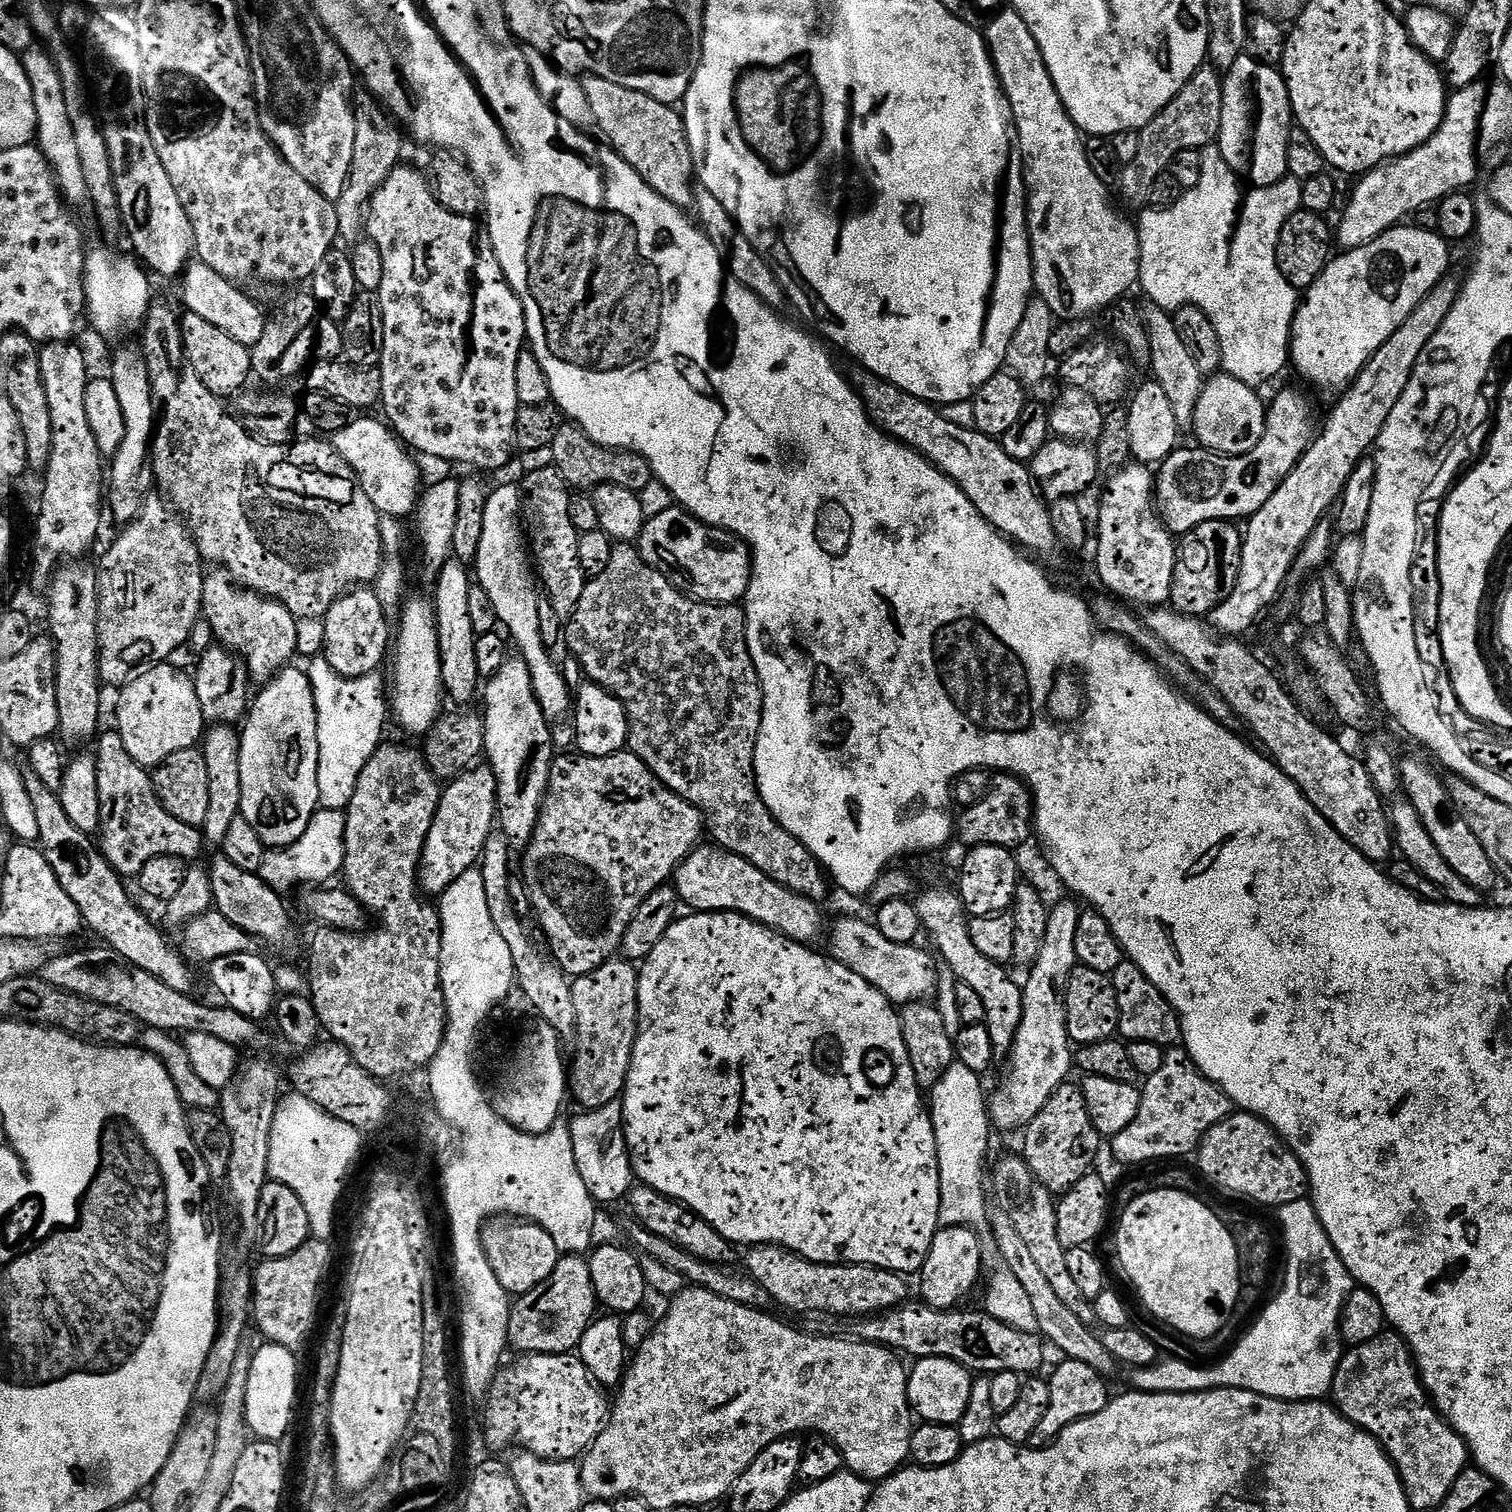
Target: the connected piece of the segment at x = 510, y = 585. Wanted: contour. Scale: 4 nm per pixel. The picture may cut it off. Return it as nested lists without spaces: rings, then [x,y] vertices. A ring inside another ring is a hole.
[[[515,483],[504,484],[501,488],[494,489],[492,493],[490,491],[487,493],[482,514],[481,538],[478,539],[477,556],[474,561],[474,580],[490,602],[495,623],[499,627],[501,624],[512,635],[513,642],[520,647],[519,655],[528,667],[532,689],[536,692],[536,700],[540,703],[544,717],[550,722],[556,722],[562,719],[568,711],[571,713],[574,708],[573,693],[571,690],[569,692],[563,674],[556,672],[556,664],[548,657],[548,652],[544,649],[544,636],[540,633],[540,602],[542,606],[542,600],[538,595],[537,581],[534,579],[534,568],[530,563],[529,553],[526,551],[526,537],[522,531],[520,518],[520,490]]]

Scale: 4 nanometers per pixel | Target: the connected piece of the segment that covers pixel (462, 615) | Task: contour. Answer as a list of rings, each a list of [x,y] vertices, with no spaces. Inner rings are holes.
[[[456,562],[445,563],[444,567],[439,569],[434,591],[436,591],[436,600],[434,599],[436,629],[440,643],[440,682],[447,699],[449,696],[456,703],[453,705],[468,706],[471,705],[468,703],[475,696],[477,699],[478,685],[482,680],[476,669],[478,636],[472,627],[472,619],[470,618],[469,569]],[[476,683],[478,683],[477,688]]]

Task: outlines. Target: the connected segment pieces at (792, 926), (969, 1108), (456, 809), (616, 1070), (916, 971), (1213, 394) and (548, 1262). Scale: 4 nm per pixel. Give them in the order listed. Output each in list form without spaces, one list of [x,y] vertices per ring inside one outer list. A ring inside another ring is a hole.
[[[697,846],[684,860],[680,861],[679,868],[674,873],[674,887],[676,895],[681,901],[689,904],[689,909],[697,912],[736,912],[739,916],[750,918],[756,924],[763,924],[765,928],[795,940],[797,944],[811,945],[812,940],[819,941],[825,931],[824,916],[820,913],[821,905],[808,900],[796,892],[789,891],[782,885],[769,879],[764,872],[758,870],[748,860],[736,856],[719,846]]]
[[[954,1062],[950,1067],[947,1068],[946,1074],[942,1076],[935,1084],[935,1086],[929,1091],[928,1096],[930,1096],[930,1102],[928,1101],[928,1113],[931,1120],[931,1128],[934,1130],[934,1138],[935,1138],[935,1158],[938,1164],[938,1176],[939,1176],[939,1206],[938,1206],[938,1222],[940,1224],[940,1228],[970,1228],[974,1232],[979,1234],[981,1239],[981,1245],[983,1247],[991,1247],[993,1245],[993,1238],[991,1236],[991,1232],[989,1230],[989,1217],[990,1210],[986,1208],[986,1200],[988,1204],[988,1198],[986,1195],[986,1184],[982,1182],[982,1160],[988,1150],[988,1142],[990,1140],[990,1130],[992,1131],[992,1124],[990,1121],[990,1117],[987,1113],[987,1101],[986,1094],[984,1096],[982,1092],[982,1088],[980,1086],[981,1077],[965,1066],[965,1064]]]
[[[473,767],[449,784],[452,785],[449,788],[447,785],[440,793],[440,801],[420,854],[418,888],[425,897],[439,898],[452,882],[477,867],[484,851],[484,842],[493,835],[494,821],[498,816],[496,779],[491,768]]]
[[[612,958],[607,962],[595,968],[592,972],[587,972],[581,976],[575,977],[571,981],[571,990],[574,1004],[574,1018],[576,1019],[574,1041],[576,1040],[576,1049],[572,1052],[572,1060],[570,1056],[570,1063],[566,1068],[566,1084],[570,1089],[570,1096],[577,1100],[581,1104],[581,1109],[589,1110],[602,1106],[606,1106],[608,1102],[612,1102],[615,1099],[621,1099],[621,1093],[624,1091],[624,1083],[628,1077],[628,1067],[630,1066],[630,1058],[632,1057],[632,1046],[636,1040],[636,998],[638,994],[638,972],[635,967],[629,961],[623,958]]]
[[[844,918],[835,922],[830,932],[822,938],[824,952],[829,959],[836,960],[847,969],[854,971],[860,978],[865,978],[884,997],[896,1006],[921,1003],[933,992],[936,974],[929,956],[917,945],[889,944],[885,938],[873,932],[871,925],[854,918]]]
[[[1213,375],[1201,387],[1200,397],[1198,398],[1196,409],[1192,415],[1190,428],[1191,431],[1196,431],[1197,442],[1204,448],[1216,448],[1215,455],[1220,458],[1225,456],[1245,456],[1257,444],[1258,438],[1262,437],[1264,430],[1266,404],[1265,401],[1260,401],[1260,394],[1257,389],[1250,388],[1248,385],[1238,382],[1230,375]]]
[[[495,1218],[482,1228],[482,1241],[490,1269],[508,1294],[523,1294],[550,1276],[561,1253],[540,1225],[515,1218]]]

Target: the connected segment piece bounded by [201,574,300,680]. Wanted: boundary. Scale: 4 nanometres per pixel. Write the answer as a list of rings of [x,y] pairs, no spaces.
[[[225,575],[204,579],[202,592],[203,619],[207,620],[215,636],[223,647],[247,658],[250,673],[261,680],[269,679],[289,665],[300,637],[297,619],[289,611],[267,598],[253,598],[247,591],[231,584]]]

